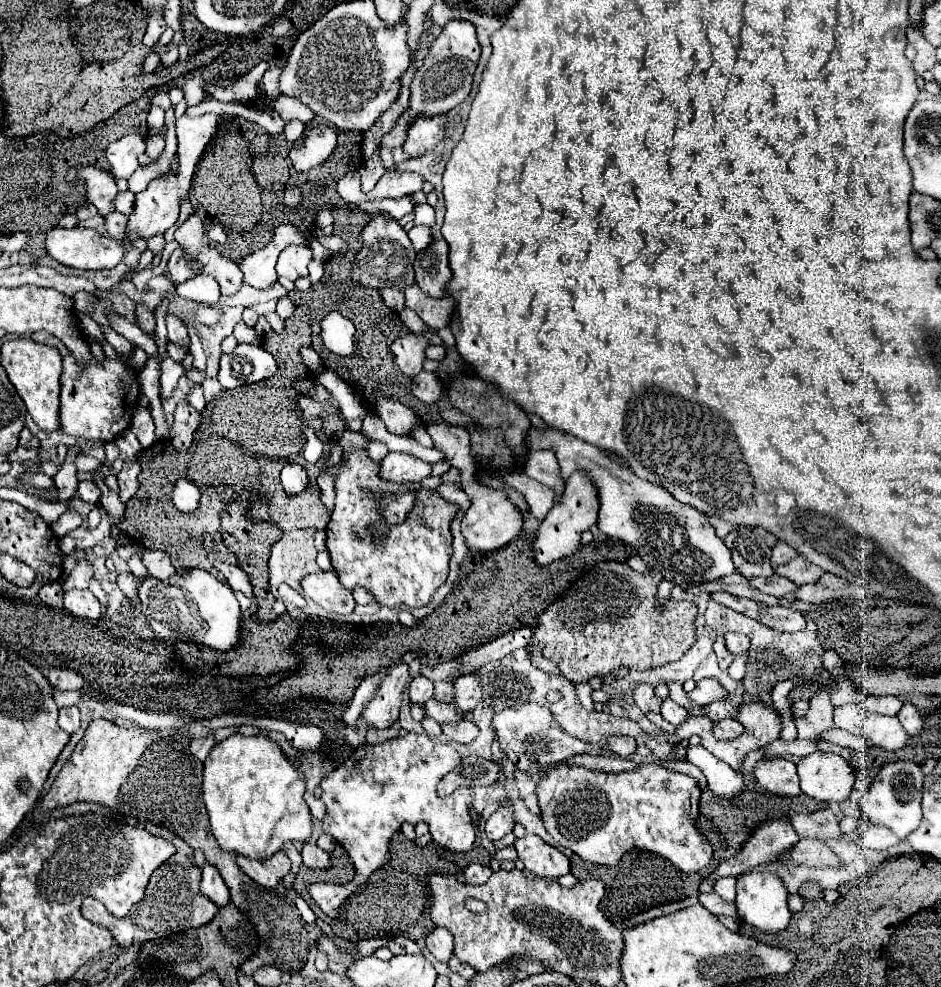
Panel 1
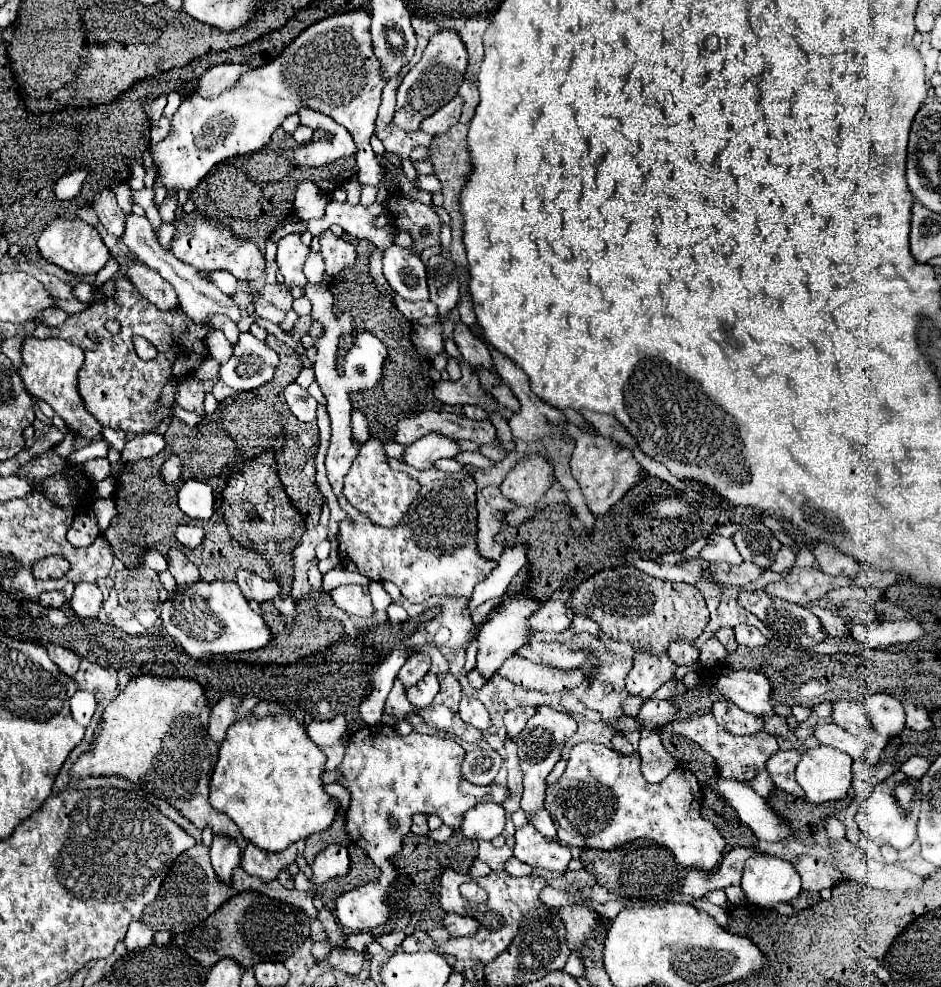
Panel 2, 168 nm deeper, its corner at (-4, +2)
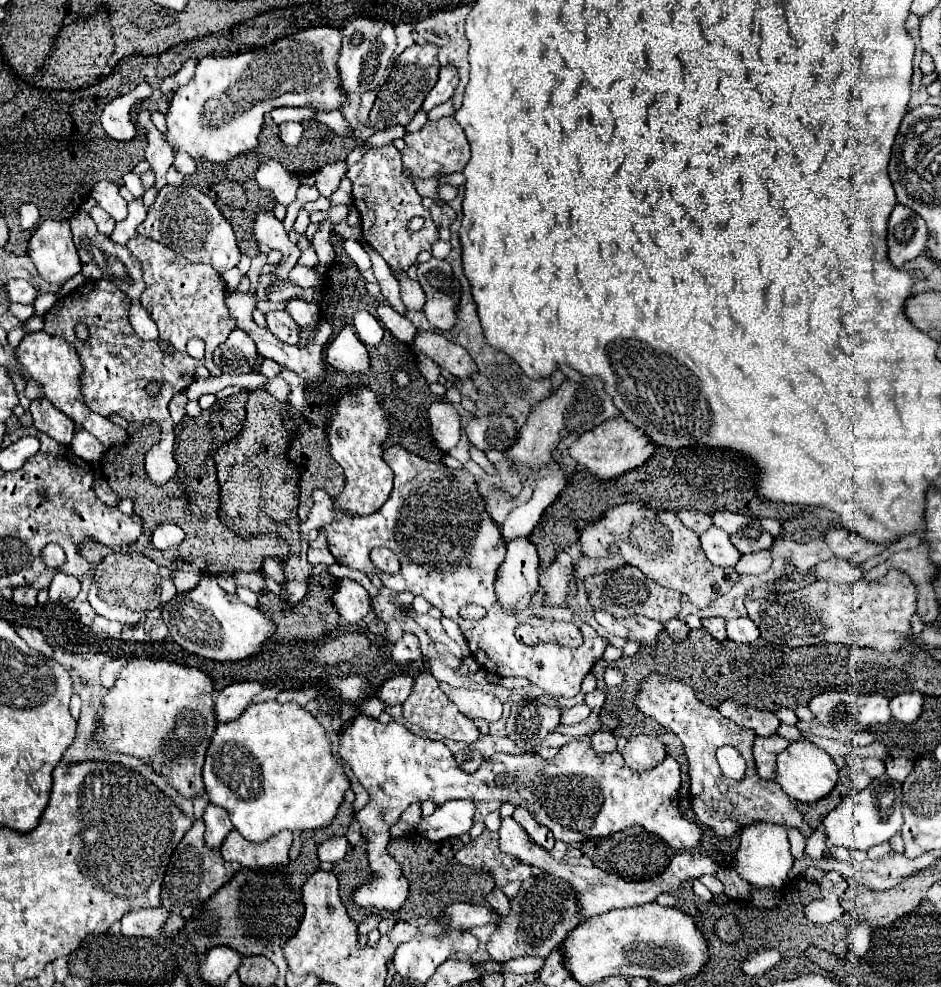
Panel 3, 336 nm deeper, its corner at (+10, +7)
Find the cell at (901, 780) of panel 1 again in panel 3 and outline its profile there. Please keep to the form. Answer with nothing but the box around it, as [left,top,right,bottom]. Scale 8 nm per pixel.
[823,782,903,850]

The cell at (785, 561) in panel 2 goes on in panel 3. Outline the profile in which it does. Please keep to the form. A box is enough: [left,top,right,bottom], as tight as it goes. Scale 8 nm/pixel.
[737,552,771,574]

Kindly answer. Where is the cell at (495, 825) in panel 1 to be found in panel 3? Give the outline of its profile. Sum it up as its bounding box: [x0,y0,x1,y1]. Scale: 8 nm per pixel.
[417,800,475,842]

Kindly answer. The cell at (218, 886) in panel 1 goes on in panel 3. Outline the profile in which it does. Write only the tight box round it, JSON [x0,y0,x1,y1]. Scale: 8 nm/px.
[203,804,233,846]

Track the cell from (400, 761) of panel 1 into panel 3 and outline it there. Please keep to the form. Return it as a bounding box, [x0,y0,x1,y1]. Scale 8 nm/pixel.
[339,714,701,912]

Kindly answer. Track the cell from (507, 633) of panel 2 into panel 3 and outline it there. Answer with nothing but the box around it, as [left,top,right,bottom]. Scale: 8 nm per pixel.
[497,538,539,612]

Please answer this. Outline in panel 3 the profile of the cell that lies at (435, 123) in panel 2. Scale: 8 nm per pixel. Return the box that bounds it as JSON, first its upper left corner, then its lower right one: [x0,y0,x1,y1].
[423,64,459,112]

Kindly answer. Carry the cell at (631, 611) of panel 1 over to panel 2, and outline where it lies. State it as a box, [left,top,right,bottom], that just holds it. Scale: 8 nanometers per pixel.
[569,565,709,657]

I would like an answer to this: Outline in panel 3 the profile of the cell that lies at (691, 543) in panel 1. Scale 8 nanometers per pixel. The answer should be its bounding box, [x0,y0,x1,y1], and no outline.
[700,526,741,568]

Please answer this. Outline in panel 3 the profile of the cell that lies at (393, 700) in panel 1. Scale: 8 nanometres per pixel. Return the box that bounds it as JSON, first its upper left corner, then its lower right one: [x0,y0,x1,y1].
[391,634,421,664]

